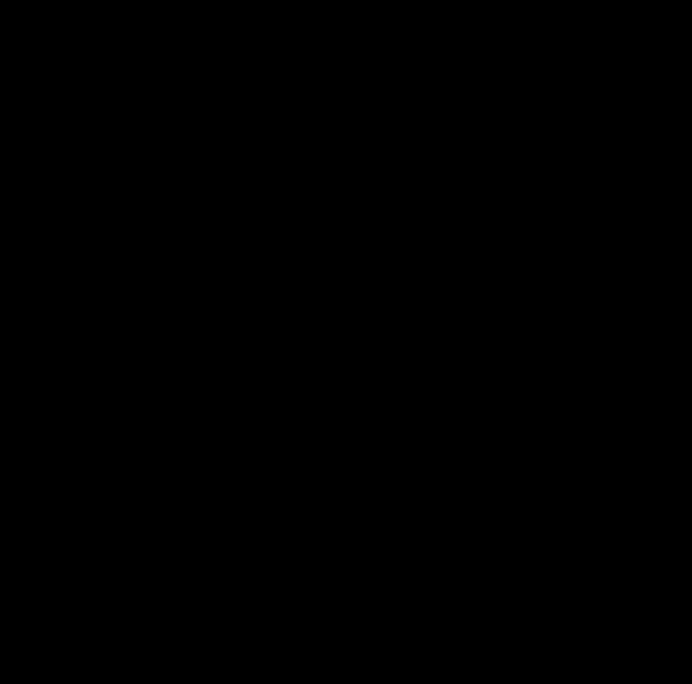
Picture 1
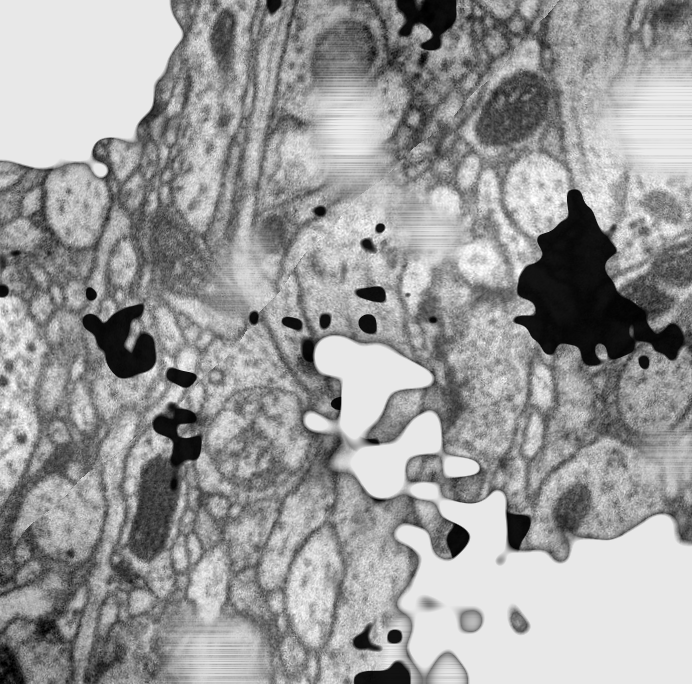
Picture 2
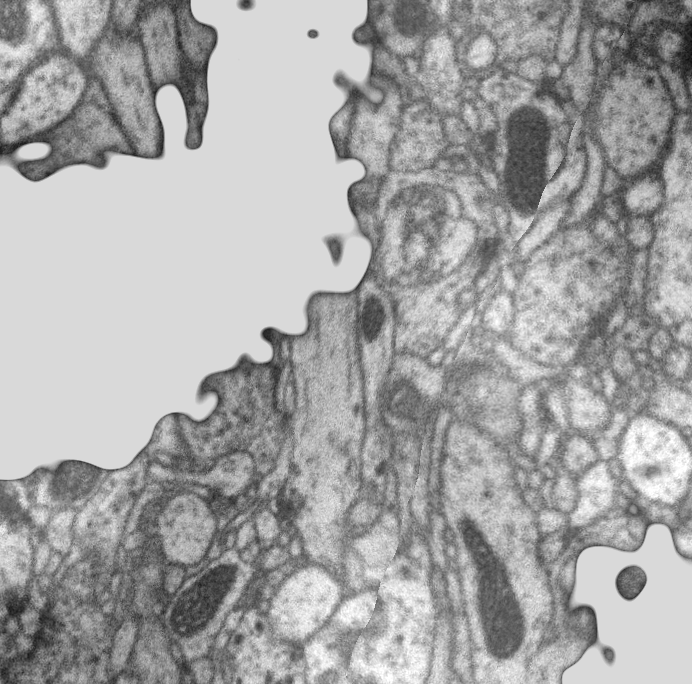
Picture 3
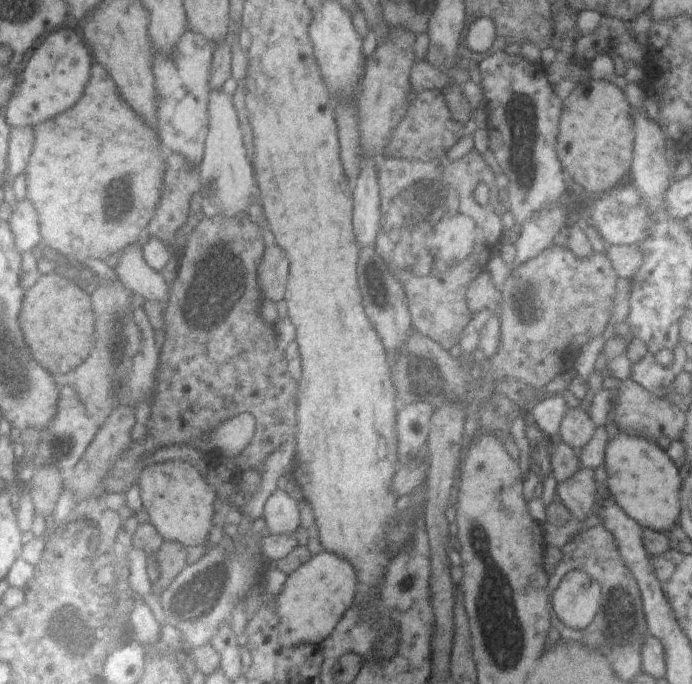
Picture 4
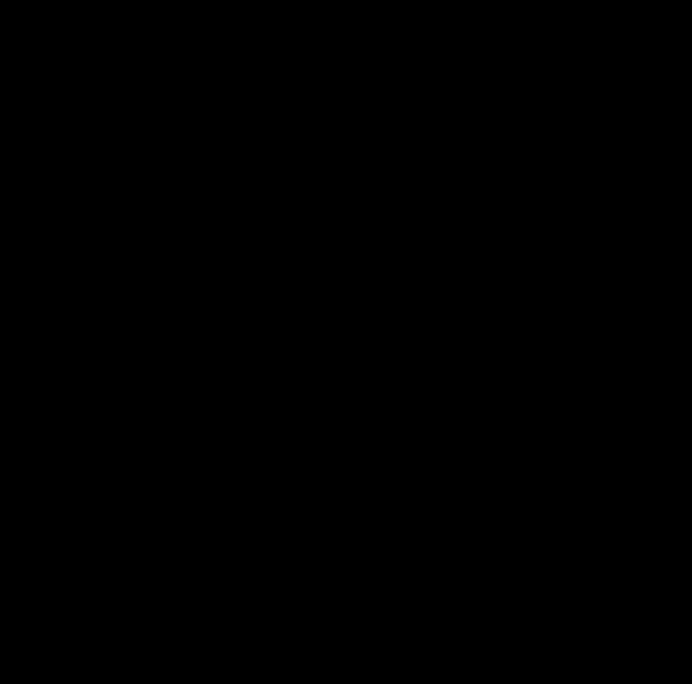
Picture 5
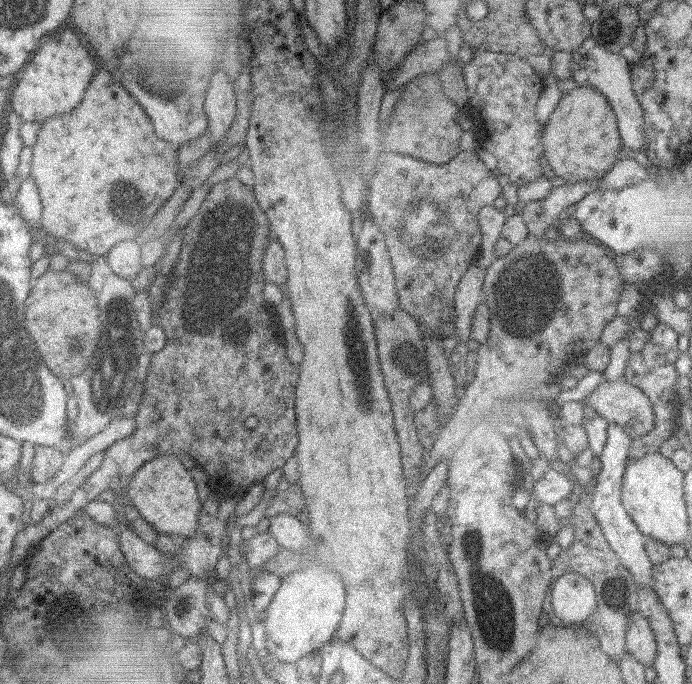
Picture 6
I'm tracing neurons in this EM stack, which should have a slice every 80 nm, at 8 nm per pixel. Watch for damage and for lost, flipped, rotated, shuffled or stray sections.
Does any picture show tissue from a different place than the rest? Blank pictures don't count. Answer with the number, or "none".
none

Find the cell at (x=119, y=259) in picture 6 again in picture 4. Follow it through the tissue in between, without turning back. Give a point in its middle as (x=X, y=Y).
(x=133, y=272)

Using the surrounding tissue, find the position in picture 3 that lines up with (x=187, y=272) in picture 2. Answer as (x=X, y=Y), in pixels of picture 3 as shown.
(x=474, y=386)

